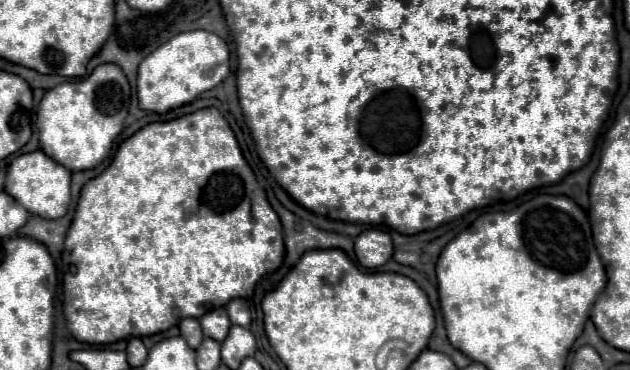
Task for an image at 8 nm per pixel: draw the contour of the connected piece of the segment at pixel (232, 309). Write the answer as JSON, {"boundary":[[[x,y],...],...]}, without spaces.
{"boundary":[[[232,299],[232,303],[226,305],[228,317],[232,319],[232,325],[242,325],[248,327],[250,325],[250,307],[246,299]]]}

